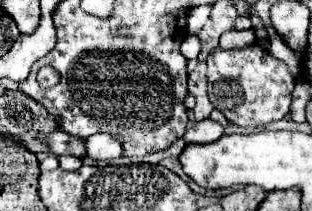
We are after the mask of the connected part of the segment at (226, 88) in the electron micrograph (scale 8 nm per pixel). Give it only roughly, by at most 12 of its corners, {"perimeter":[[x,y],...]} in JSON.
{"perimeter":[[263,46],[215,48],[209,100],[237,126],[289,114],[295,74]]}

